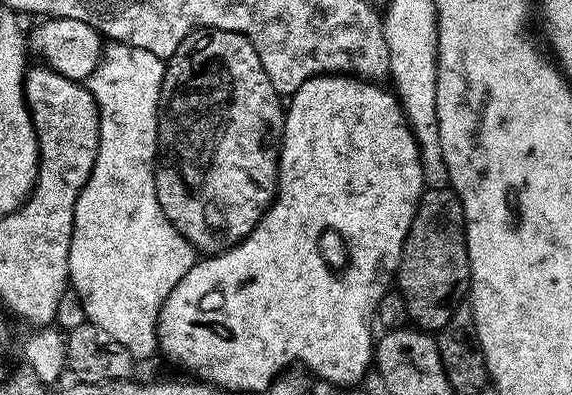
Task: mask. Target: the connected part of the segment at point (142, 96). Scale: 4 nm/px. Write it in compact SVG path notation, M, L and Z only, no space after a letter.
M113 42L112 47L103 52L98 66L94 73L86 80L86 86L91 95L96 98L96 104L100 110L100 144L98 145L98 157L94 169L90 173L90 181L82 189L78 201L74 205L74 229L72 230L72 240L70 241L70 261L68 262L68 278L70 280L71 290L78 293L78 297L84 306L84 318L89 323L98 325L98 329L106 329L114 341L126 345L126 349L132 354L133 360L148 359L158 351L158 340L156 338L156 326L158 325L158 313L160 307L170 297L170 289L178 285L186 273L198 261L198 252L196 248L170 225L166 213L162 213L162 205L158 205L156 196L156 142L158 141L158 109L160 108L160 86L164 80L165 60L159 59L154 53L146 53L146 49L131 47L125 43Z

